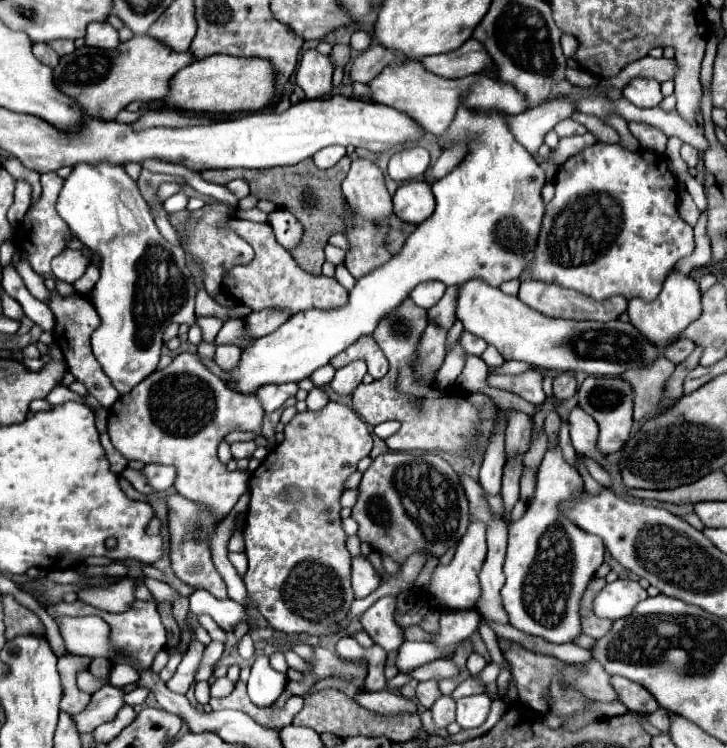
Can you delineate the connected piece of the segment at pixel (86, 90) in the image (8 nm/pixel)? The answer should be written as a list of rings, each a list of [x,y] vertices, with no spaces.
[[[132,36],[128,42],[120,42],[114,50],[76,48],[72,54],[62,56],[60,64],[54,68],[56,86],[72,96],[90,116],[100,116],[104,120],[114,120],[116,114],[130,102],[152,102],[164,100],[170,90],[172,76],[192,64],[196,56],[192,52],[176,52],[150,36]]]

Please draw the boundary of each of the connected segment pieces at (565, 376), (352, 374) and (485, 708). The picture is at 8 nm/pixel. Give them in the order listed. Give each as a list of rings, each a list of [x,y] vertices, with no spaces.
[[[562,372],[554,378],[554,398],[558,400],[564,400],[564,398],[570,398],[574,396],[576,392],[576,376],[574,372]]]
[[[354,360],[350,364],[346,364],[344,368],[336,370],[334,380],[330,382],[330,386],[338,392],[338,394],[352,394],[352,390],[362,382],[362,376],[366,374],[366,364],[364,360]]]
[[[488,694],[460,698],[456,704],[458,704],[456,722],[462,728],[478,728],[486,720],[486,716],[490,712],[490,698],[488,698]]]

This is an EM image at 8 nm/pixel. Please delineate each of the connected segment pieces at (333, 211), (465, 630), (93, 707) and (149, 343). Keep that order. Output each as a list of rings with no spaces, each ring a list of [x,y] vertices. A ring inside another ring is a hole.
[[[344,156],[336,166],[328,170],[320,170],[314,166],[314,162],[308,158],[300,164],[294,166],[284,166],[284,168],[266,168],[266,170],[244,170],[244,168],[232,168],[232,170],[212,170],[212,172],[200,172],[200,176],[206,182],[214,184],[228,184],[234,178],[242,178],[250,186],[250,194],[254,194],[258,200],[270,200],[278,204],[284,210],[290,210],[296,220],[304,226],[302,240],[298,242],[296,248],[290,250],[292,258],[296,260],[298,266],[306,268],[308,274],[320,276],[322,274],[322,264],[324,264],[324,246],[328,238],[336,232],[344,234],[346,222],[344,222],[344,194],[340,190],[340,184],[344,176],[348,174],[350,168],[350,158]]]
[[[446,610],[440,616],[440,630],[434,634],[438,646],[450,646],[470,638],[470,634],[478,628],[480,614],[476,610]]]
[[[104,686],[98,692],[94,692],[88,708],[82,710],[82,714],[72,716],[72,720],[76,720],[76,730],[78,732],[92,732],[100,724],[114,720],[116,712],[124,706],[122,696],[124,696],[124,692],[114,686]]]
[[[108,162],[76,164],[70,176],[64,180],[56,212],[78,240],[100,256],[100,280],[92,290],[92,304],[100,316],[100,326],[92,334],[92,348],[104,374],[124,396],[158,368],[160,348],[164,346],[164,328],[170,322],[186,322],[190,326],[196,322],[194,298],[198,288],[194,284],[194,276],[186,268],[184,250],[170,244],[156,228],[148,202],[140,196],[136,182],[126,174],[124,166]]]

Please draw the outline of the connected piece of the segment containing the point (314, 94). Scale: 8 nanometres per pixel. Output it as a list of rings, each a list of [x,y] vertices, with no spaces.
[[[306,50],[296,72],[296,84],[306,92],[306,98],[322,98],[332,90],[332,72],[334,64],[330,62],[330,56],[324,56],[318,50]]]

